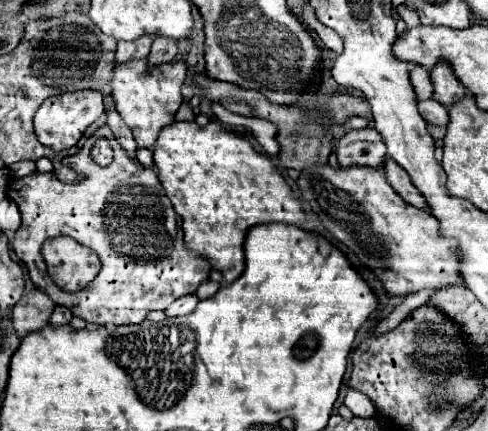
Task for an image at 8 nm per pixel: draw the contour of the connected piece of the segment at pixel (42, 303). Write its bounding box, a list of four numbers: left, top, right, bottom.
[12,288,54,338]

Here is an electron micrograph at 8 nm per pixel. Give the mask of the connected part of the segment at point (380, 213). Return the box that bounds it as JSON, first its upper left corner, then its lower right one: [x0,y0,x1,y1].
[296,162,462,294]

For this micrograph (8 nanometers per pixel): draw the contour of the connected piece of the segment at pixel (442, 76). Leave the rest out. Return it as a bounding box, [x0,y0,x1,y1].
[430,60,466,106]

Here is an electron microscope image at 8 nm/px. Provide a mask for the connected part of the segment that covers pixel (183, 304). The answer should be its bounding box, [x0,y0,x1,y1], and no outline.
[164,294,198,316]

